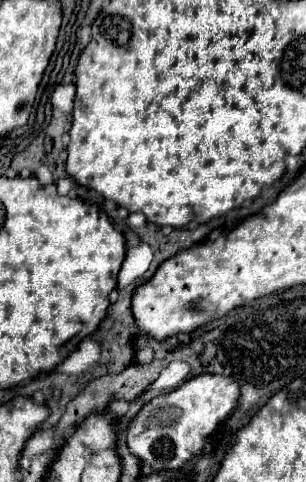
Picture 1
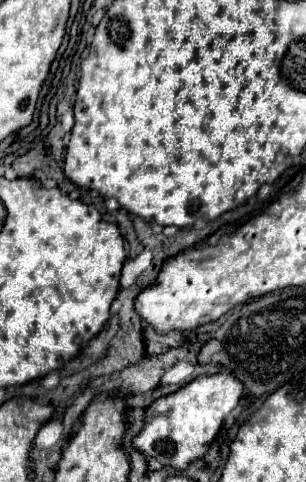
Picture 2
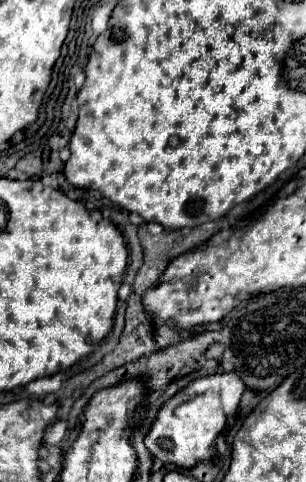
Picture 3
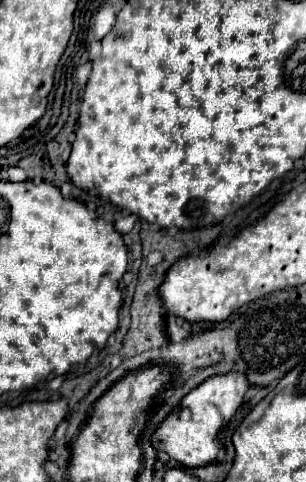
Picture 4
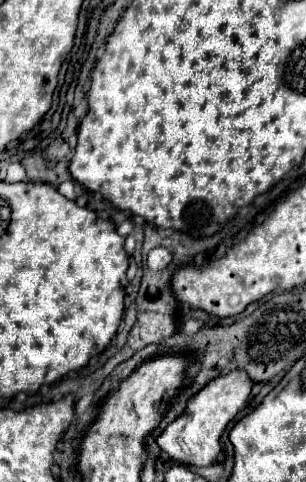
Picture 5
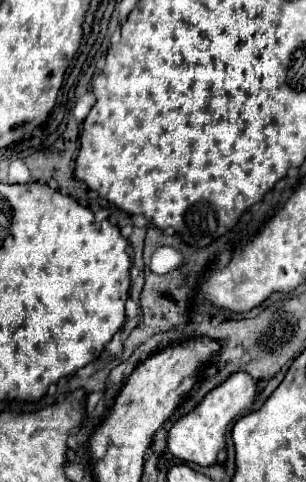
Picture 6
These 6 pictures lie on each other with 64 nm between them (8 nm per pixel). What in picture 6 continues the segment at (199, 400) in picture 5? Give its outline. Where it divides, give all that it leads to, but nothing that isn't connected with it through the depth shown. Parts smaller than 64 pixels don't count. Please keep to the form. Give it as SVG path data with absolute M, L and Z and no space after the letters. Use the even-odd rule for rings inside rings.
M246 372L232 374L224 384L214 388L206 398L194 408L190 414L180 418L168 432L168 450L184 462L192 462L198 466L212 466L216 464L218 452L226 448L226 430L228 424L250 410L256 400L256 380Z

